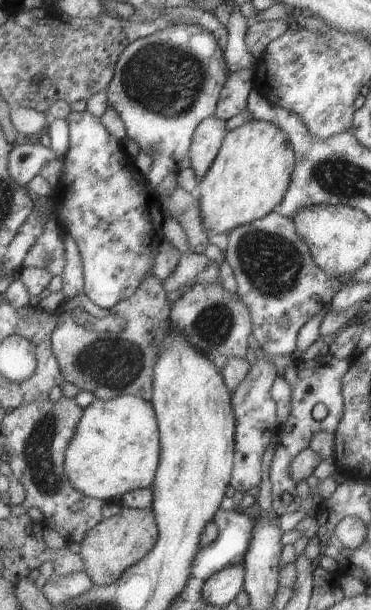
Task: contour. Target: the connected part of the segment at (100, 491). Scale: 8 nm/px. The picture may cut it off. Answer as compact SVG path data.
M122 395L107 401L94 398L83 408L74 434L63 452L63 471L70 486L99 501L117 500L128 490L150 488L159 457L159 432L153 406L139 396Z

